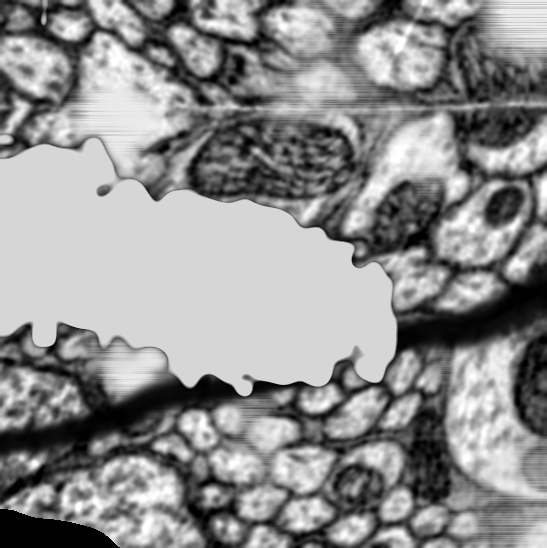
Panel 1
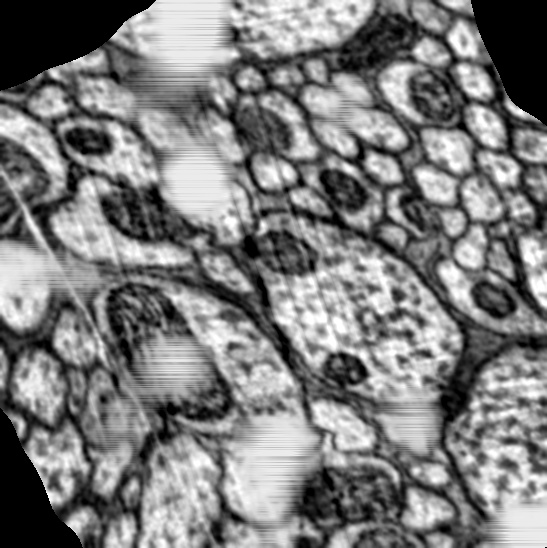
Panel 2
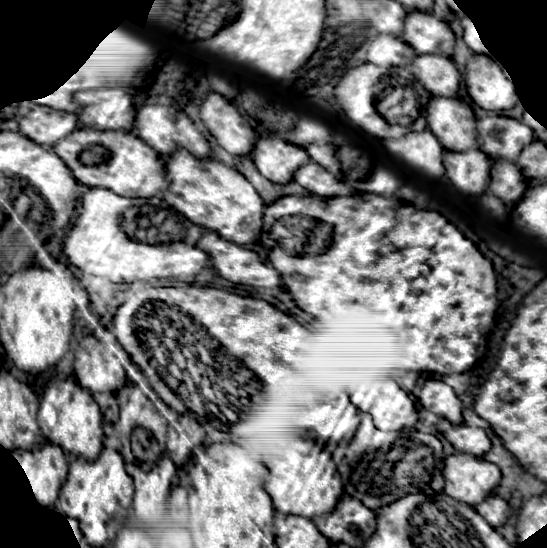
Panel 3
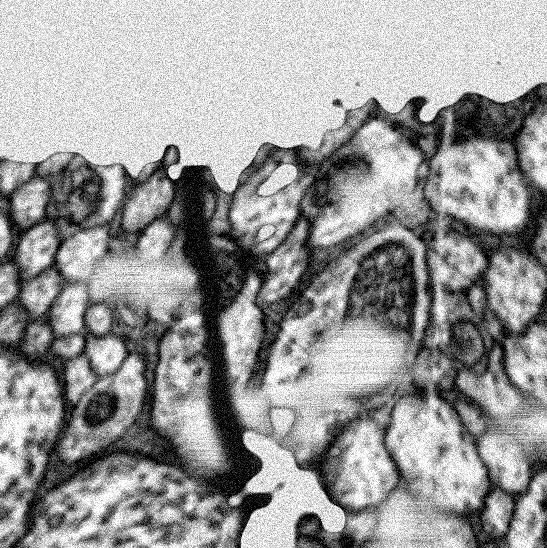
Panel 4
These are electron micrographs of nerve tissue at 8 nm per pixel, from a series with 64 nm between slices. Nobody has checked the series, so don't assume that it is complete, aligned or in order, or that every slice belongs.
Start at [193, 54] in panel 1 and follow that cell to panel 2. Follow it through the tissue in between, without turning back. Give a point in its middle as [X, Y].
[110, 465]

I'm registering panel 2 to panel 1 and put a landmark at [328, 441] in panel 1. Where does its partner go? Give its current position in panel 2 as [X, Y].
[404, 133]

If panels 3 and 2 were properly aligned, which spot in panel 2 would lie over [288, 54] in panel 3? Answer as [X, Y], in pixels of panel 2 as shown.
[346, 35]

